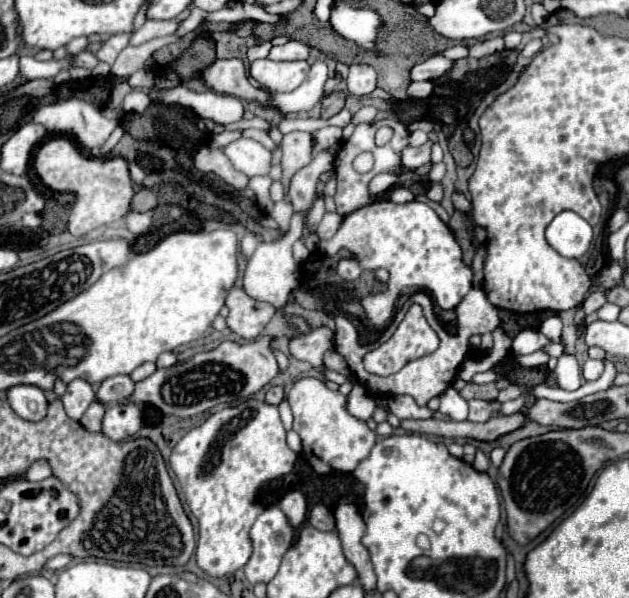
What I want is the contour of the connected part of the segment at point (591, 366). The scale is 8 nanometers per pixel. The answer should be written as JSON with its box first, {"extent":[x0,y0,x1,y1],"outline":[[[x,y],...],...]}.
{"extent":[582,358,604,380],"outline":[[[588,358],[584,368],[582,368],[582,374],[584,374],[586,380],[598,380],[602,376],[602,372],[604,372],[604,360]]]}

